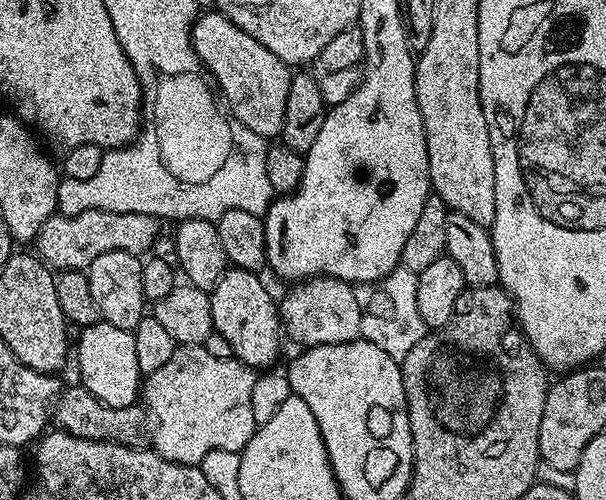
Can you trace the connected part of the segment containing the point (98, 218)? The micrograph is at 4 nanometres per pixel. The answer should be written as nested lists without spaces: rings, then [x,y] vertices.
[[[85,211],[75,215],[60,215],[55,213],[40,229],[36,240],[36,251],[43,263],[59,272],[71,269],[85,269],[90,266],[100,253],[112,253],[113,251],[123,251],[141,256],[149,252],[154,246],[154,242],[160,236],[160,220],[156,215],[145,215],[144,213],[112,213],[111,211]]]

